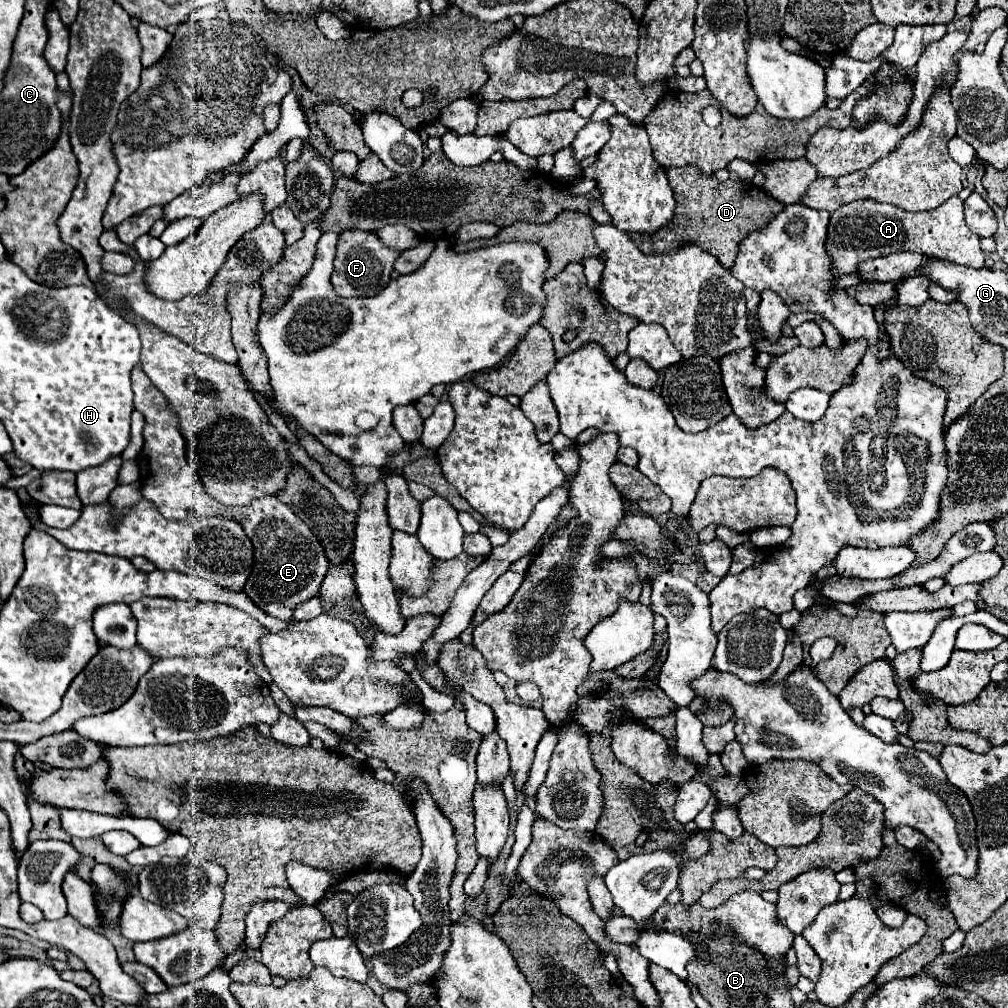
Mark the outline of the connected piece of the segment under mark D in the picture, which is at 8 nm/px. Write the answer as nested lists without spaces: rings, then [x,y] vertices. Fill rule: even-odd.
[[[668,168],[666,170],[670,188],[674,190],[674,198],[678,202],[672,222],[662,228],[660,232],[646,236],[646,234],[630,234],[634,244],[646,256],[662,256],[670,254],[680,246],[696,244],[702,250],[710,252],[718,258],[718,262],[732,270],[734,260],[738,256],[740,242],[754,230],[766,228],[770,220],[784,208],[782,202],[774,200],[762,188],[756,188],[750,182],[718,182],[716,176],[702,176],[696,168]]]

